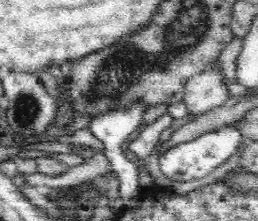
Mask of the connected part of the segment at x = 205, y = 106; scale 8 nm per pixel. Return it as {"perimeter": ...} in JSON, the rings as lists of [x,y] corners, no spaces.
{"perimeter":[[[215,62],[209,71],[196,74],[185,83],[182,100],[195,117],[221,106],[231,97],[226,87],[230,82],[219,73],[219,69]]]}

